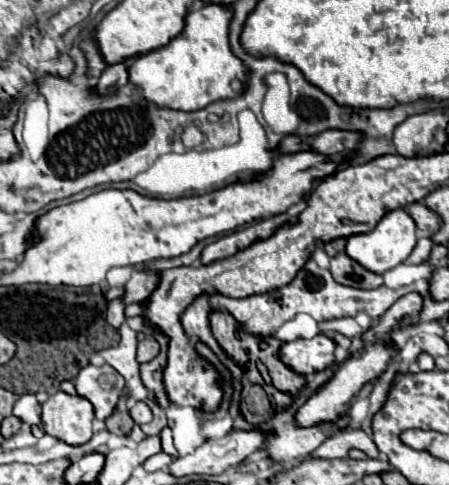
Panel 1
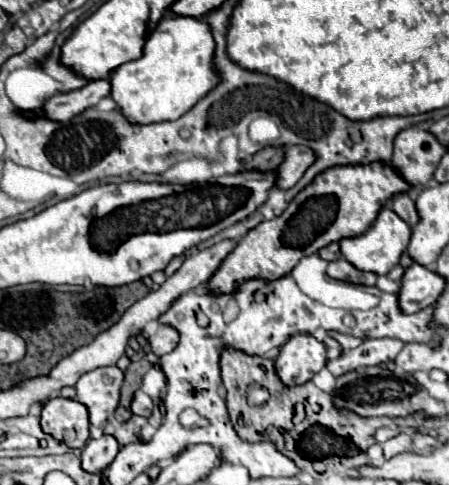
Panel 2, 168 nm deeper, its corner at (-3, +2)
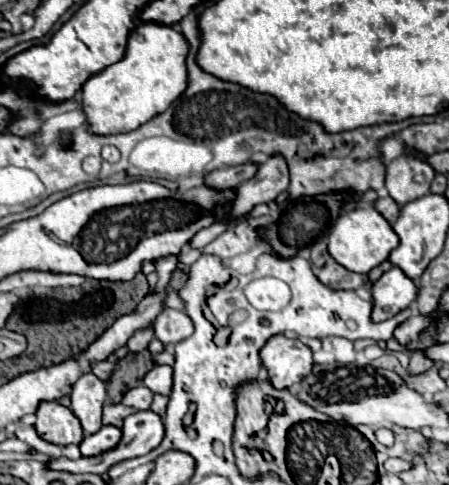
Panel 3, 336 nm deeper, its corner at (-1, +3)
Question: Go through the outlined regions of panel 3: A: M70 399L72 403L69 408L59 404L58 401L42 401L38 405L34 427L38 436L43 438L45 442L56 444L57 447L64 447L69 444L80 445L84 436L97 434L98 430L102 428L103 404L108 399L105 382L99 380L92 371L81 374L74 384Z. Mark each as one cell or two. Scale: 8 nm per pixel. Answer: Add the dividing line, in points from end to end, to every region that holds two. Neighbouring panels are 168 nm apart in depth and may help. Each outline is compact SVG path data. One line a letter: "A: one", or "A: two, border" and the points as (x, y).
A: two, border (69, 407), (78, 421), (85, 435)

